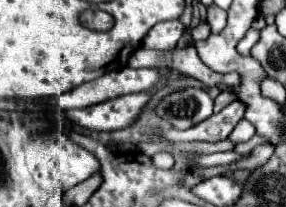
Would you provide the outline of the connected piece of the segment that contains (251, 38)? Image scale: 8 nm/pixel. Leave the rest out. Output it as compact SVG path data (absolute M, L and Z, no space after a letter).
M248 31L246 37L238 43L238 53L248 55L248 51L258 43L258 39L260 39L260 31Z

